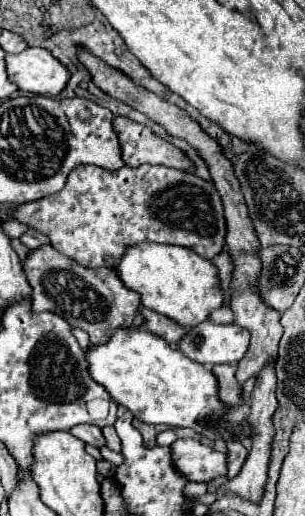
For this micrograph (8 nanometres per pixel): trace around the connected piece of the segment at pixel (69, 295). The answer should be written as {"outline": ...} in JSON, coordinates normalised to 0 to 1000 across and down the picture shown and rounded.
{"outline":[[[164,475],[105,483],[72,514],[105,556],[105,603],[170,603],[197,614],[216,610],[216,622],[236,634],[269,634],[308,669],[348,665],[380,634],[459,634],[472,622],[452,607],[452,572],[413,560],[387,541],[387,529],[361,517],[275,517],[177,486]]]}

